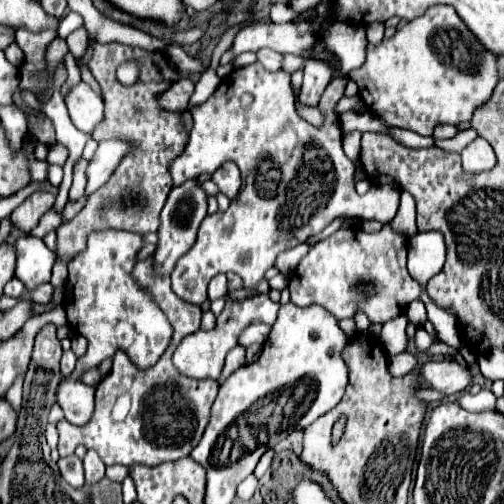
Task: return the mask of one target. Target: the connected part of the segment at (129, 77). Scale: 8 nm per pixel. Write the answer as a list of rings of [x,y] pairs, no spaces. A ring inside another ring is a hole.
[[[130,60],[130,62],[124,62],[120,68],[118,68],[118,80],[122,82],[122,84],[136,84],[139,78],[139,69],[137,62],[135,60]]]

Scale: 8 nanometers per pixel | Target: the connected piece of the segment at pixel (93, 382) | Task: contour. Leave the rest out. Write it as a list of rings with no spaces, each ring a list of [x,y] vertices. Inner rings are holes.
[[[90,368],[90,370],[84,370],[84,374],[82,374],[82,378],[80,378],[84,384],[88,384],[88,386],[92,386],[92,388],[96,388],[98,386],[98,382],[102,380],[102,374],[100,374],[100,368]]]

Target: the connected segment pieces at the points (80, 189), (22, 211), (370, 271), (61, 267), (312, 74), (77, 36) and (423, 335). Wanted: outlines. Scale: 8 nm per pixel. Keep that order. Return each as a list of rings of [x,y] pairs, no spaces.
[[[78,160],[74,166],[74,182],[70,188],[70,200],[72,202],[82,198],[82,194],[84,194],[84,168],[86,166],[88,166],[88,162],[84,162],[84,160]]]
[[[34,192],[30,198],[26,198],[10,216],[10,222],[14,224],[14,228],[18,228],[20,232],[28,234],[38,220],[54,206],[56,196],[52,192]]]
[[[384,224],[380,232],[366,234],[358,228],[340,228],[336,234],[316,244],[296,266],[289,280],[290,301],[300,308],[318,304],[326,308],[336,318],[352,318],[356,310],[362,310],[370,322],[388,322],[394,316],[402,314],[404,308],[414,300],[414,294],[426,294],[420,282],[416,282],[406,270],[406,236],[392,230],[390,224]]]
[[[56,258],[56,262],[54,262],[54,268],[52,268],[52,286],[54,288],[58,288],[58,286],[64,286],[64,280],[66,280],[66,264],[62,262],[62,260],[58,260]]]
[[[306,60],[304,84],[298,94],[298,102],[302,106],[318,106],[320,96],[324,94],[332,76],[334,76],[334,72],[332,72],[332,68],[328,68],[328,64],[320,64],[318,60]]]
[[[80,26],[78,30],[74,30],[68,38],[66,38],[66,44],[68,44],[68,50],[72,52],[72,56],[82,56],[88,48],[88,36],[86,36],[86,28]]]
[[[418,328],[416,330],[416,336],[414,336],[414,340],[416,340],[416,346],[418,346],[418,350],[422,350],[422,352],[426,352],[432,344],[434,344],[434,338],[424,330],[424,328]]]

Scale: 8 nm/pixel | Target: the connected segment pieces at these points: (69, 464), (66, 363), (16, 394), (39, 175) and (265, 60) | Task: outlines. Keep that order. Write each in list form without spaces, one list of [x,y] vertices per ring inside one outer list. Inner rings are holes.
[[[68,456],[68,458],[60,458],[58,460],[58,468],[62,472],[62,478],[76,488],[84,486],[84,468],[82,468],[82,460],[78,456]]]
[[[68,350],[62,356],[62,376],[70,376],[74,372],[74,368],[76,368],[76,356],[72,350]]]
[[[18,376],[18,380],[14,380],[14,384],[10,386],[10,392],[6,394],[6,398],[12,402],[14,408],[20,410],[20,400],[22,400],[22,382],[24,382],[24,376]]]
[[[30,160],[30,172],[32,172],[32,180],[36,182],[44,182],[48,180],[48,162],[38,162],[38,160]]]
[[[268,48],[258,52],[258,62],[262,62],[262,66],[266,70],[282,70],[282,54],[272,52]]]

